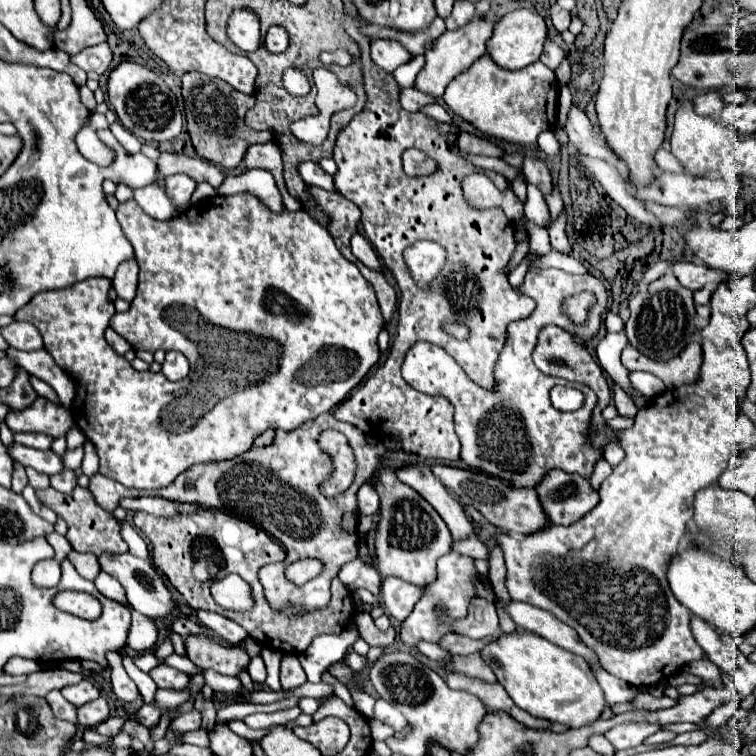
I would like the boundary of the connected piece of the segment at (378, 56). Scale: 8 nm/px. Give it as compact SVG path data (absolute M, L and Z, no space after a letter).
M377 38L371 42L371 60L385 72L393 72L401 64L407 64L413 54L397 40Z

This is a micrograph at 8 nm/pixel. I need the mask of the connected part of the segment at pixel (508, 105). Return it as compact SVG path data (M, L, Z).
M483 54L465 72L449 82L443 100L451 112L463 116L485 136L537 150L537 136L555 128L557 94L557 78L543 62L511 72L497 66L489 54Z

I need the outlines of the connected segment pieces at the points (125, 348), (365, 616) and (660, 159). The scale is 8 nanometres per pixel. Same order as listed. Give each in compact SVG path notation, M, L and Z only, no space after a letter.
M111 328L105 332L105 338L107 338L107 344L109 344L117 354L121 354L121 356L131 350L131 344L129 344L125 338L121 338L117 332L113 332Z
M363 612L357 616L355 620L355 626L357 626L357 632L359 632L359 638L364 639L369 646L391 646L395 636L397 636L397 630L391 626L387 632L382 632L374 624L374 620L369 613Z
M665 148L657 150L657 154L655 154L655 162L657 162L659 170L663 170L663 172L673 172L673 174L683 172L681 164L677 162L677 158L675 158L671 152L667 152Z

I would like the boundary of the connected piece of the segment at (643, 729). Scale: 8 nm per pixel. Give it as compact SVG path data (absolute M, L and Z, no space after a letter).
M623 722L605 732L607 740L615 746L615 750L623 748L633 748L639 746L649 734L661 730L661 724L651 724L651 722Z

